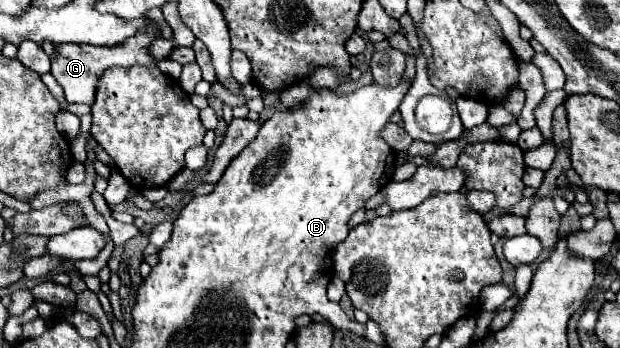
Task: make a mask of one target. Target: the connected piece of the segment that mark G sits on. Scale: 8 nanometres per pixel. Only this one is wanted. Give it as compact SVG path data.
M153 32L133 36L125 40L125 44L117 44L113 48L101 48L101 46L91 46L91 44L61 44L57 46L57 52L51 60L51 74L55 80L61 84L65 90L67 102L75 104L93 104L95 100L95 88L97 80L103 74L103 70L111 66L135 66L135 64L155 64L155 60L147 54L147 46L155 40Z

